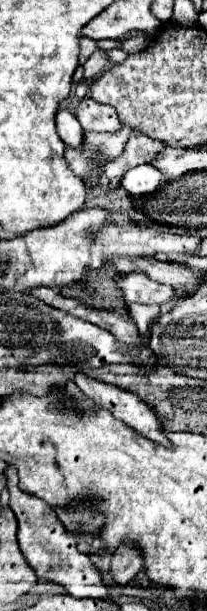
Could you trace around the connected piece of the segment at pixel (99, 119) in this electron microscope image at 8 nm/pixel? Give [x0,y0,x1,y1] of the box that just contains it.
[76,98,122,132]

